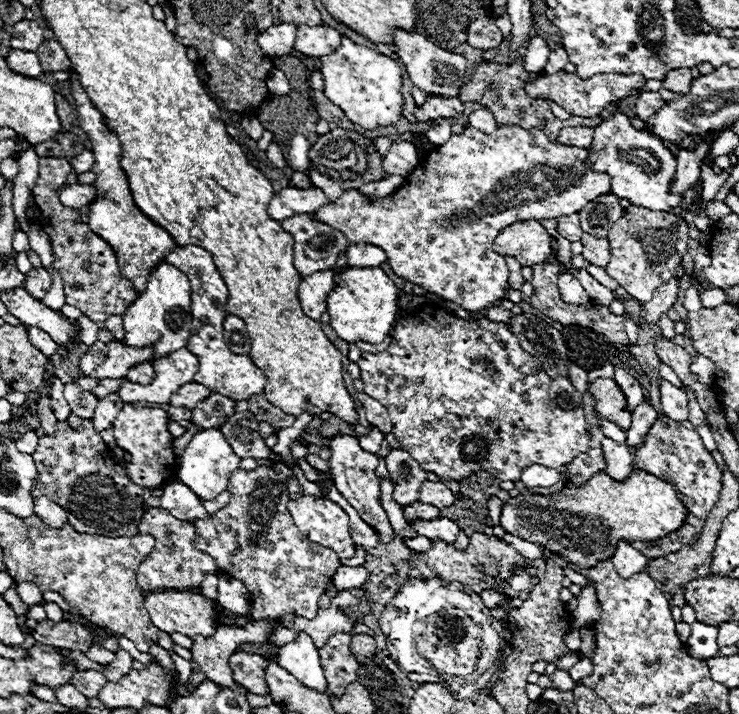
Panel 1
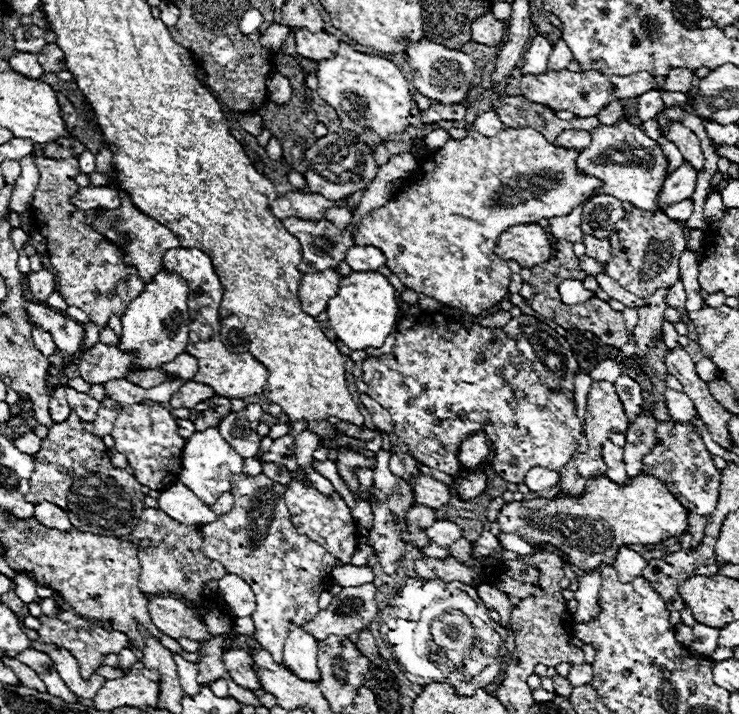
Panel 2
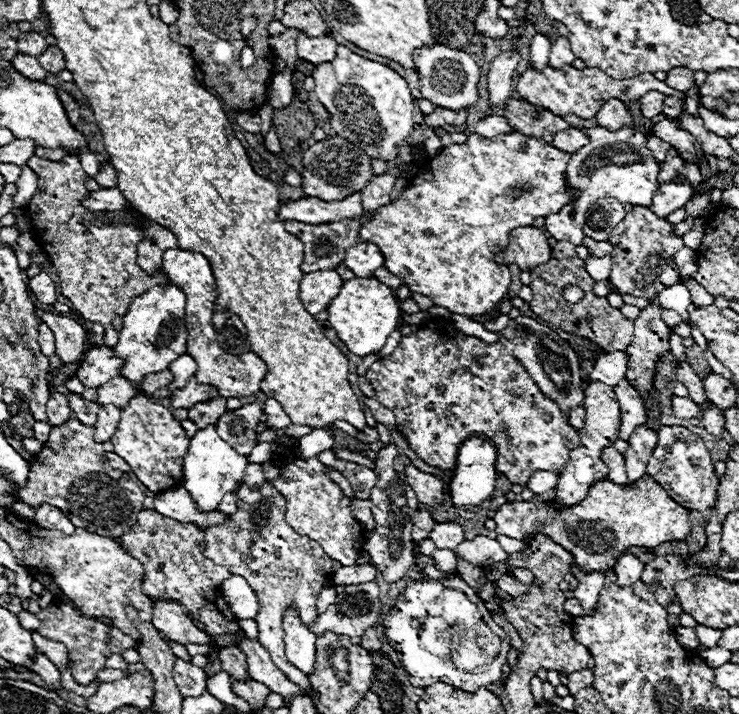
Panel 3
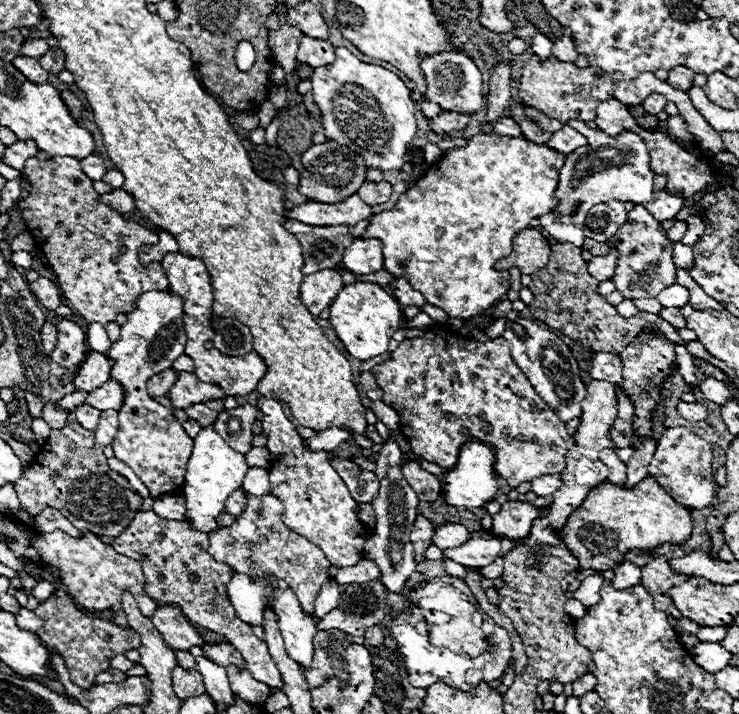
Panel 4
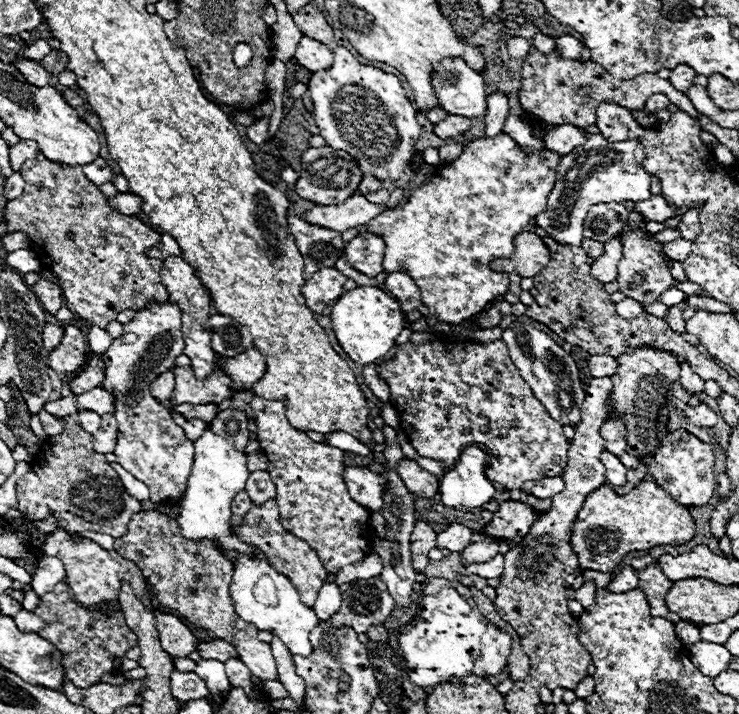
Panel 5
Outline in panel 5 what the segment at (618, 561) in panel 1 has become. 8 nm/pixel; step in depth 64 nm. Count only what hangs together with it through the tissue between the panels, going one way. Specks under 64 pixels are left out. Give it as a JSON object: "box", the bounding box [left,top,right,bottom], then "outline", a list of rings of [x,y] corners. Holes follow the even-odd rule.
{"box":[606,566,638,592],"outline":[[[624,566],[620,570],[614,572],[616,576],[612,578],[612,582],[606,586],[612,592],[628,592],[632,588],[638,586],[638,570],[632,566]]]}

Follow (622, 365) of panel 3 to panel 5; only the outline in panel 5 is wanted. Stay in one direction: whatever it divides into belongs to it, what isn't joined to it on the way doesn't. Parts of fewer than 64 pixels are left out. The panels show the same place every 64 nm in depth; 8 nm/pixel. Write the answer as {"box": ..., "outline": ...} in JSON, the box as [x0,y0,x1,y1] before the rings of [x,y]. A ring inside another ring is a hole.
{"box":[588,356,618,378],"outline":[[[590,356],[588,366],[594,378],[604,378],[604,376],[612,378],[618,372],[618,362],[616,358],[610,358],[610,356]]]}

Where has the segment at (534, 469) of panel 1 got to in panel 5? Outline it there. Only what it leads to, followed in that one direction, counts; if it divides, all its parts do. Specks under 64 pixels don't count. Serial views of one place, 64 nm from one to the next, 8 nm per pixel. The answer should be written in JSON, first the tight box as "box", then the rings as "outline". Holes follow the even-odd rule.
{"box":[532,476,564,498],"outline":[[[546,476],[544,480],[536,480],[534,482],[534,488],[532,488],[532,494],[536,498],[552,498],[554,494],[562,492],[564,490],[564,480],[560,476]]]}

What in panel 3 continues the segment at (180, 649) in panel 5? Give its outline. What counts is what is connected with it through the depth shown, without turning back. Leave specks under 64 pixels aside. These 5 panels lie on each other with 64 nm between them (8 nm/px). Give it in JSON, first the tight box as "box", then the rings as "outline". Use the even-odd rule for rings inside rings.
{"box":[152,600,210,644],"outline":[[[154,600],[152,624],[168,640],[178,644],[208,644],[210,636],[200,630],[182,604],[174,600]]]}

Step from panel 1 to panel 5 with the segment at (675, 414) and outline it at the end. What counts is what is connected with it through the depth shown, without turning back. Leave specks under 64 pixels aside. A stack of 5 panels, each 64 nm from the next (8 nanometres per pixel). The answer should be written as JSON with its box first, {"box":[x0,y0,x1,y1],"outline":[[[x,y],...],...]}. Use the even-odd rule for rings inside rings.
{"box":[684,404,718,426],"outline":[[[700,404],[700,406],[686,406],[686,410],[684,410],[684,416],[692,422],[692,424],[696,424],[696,426],[714,426],[716,424],[716,420],[718,420],[718,414],[714,412],[714,410],[710,410],[708,406],[704,406],[704,404]]]}

